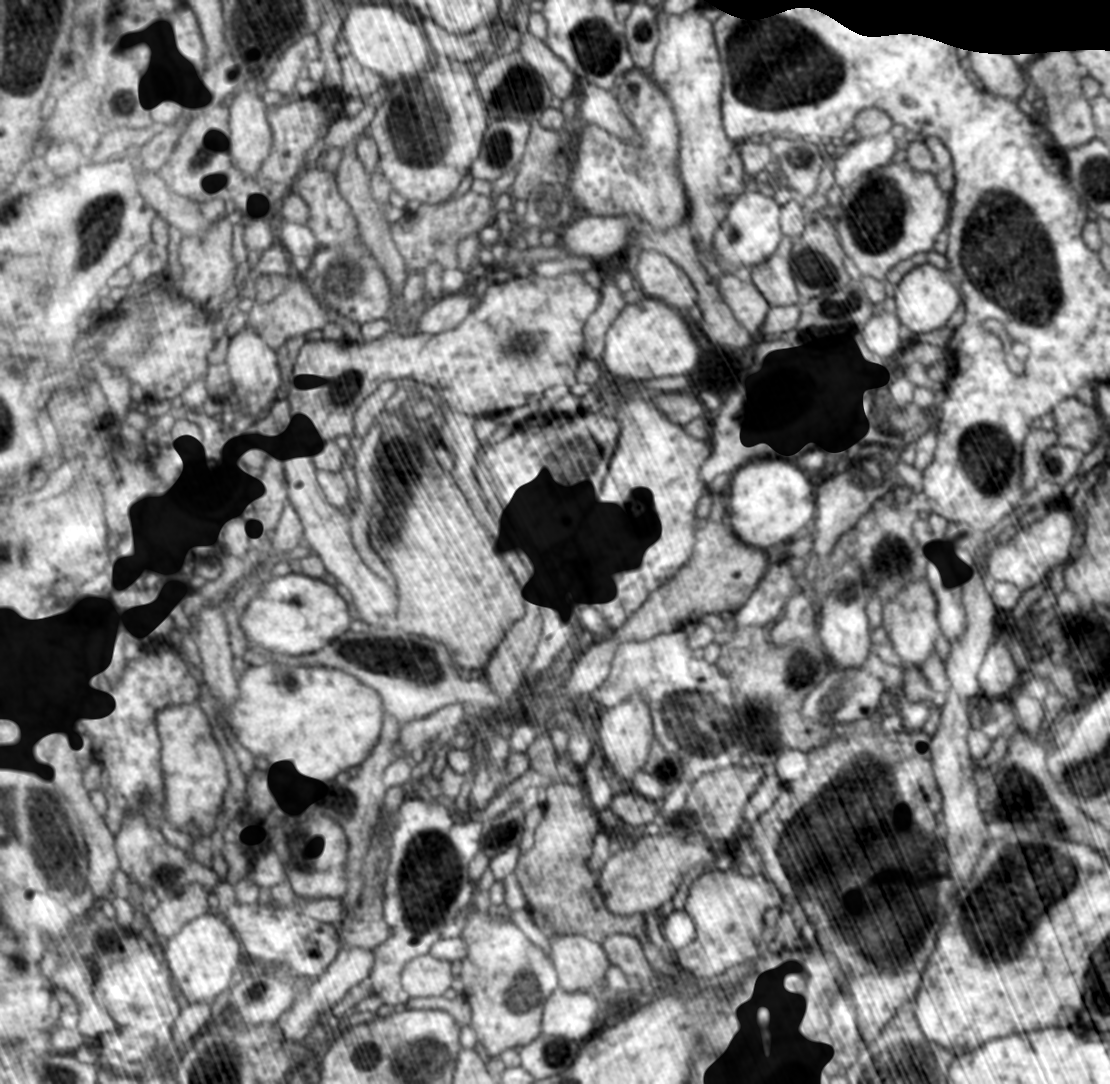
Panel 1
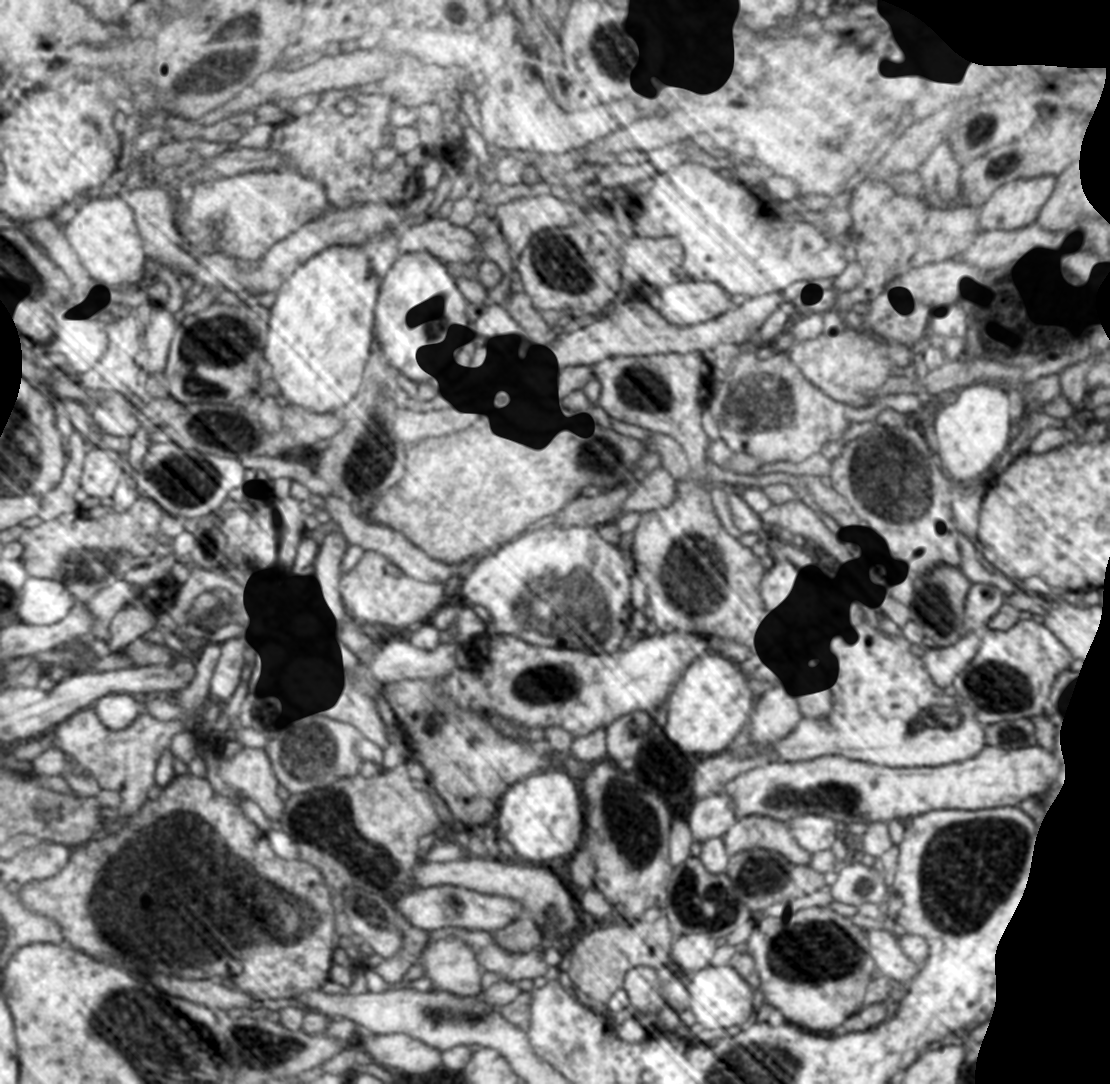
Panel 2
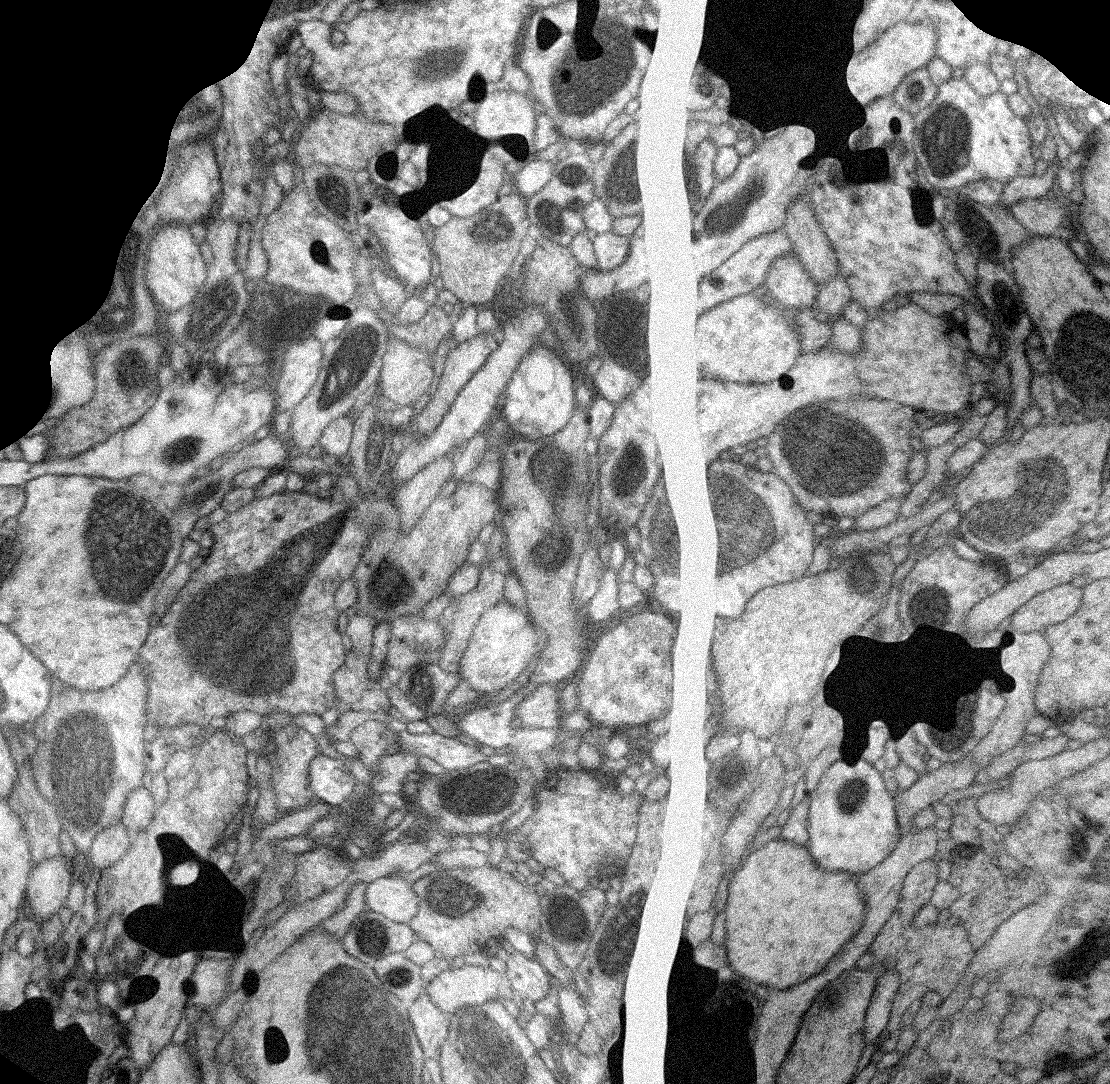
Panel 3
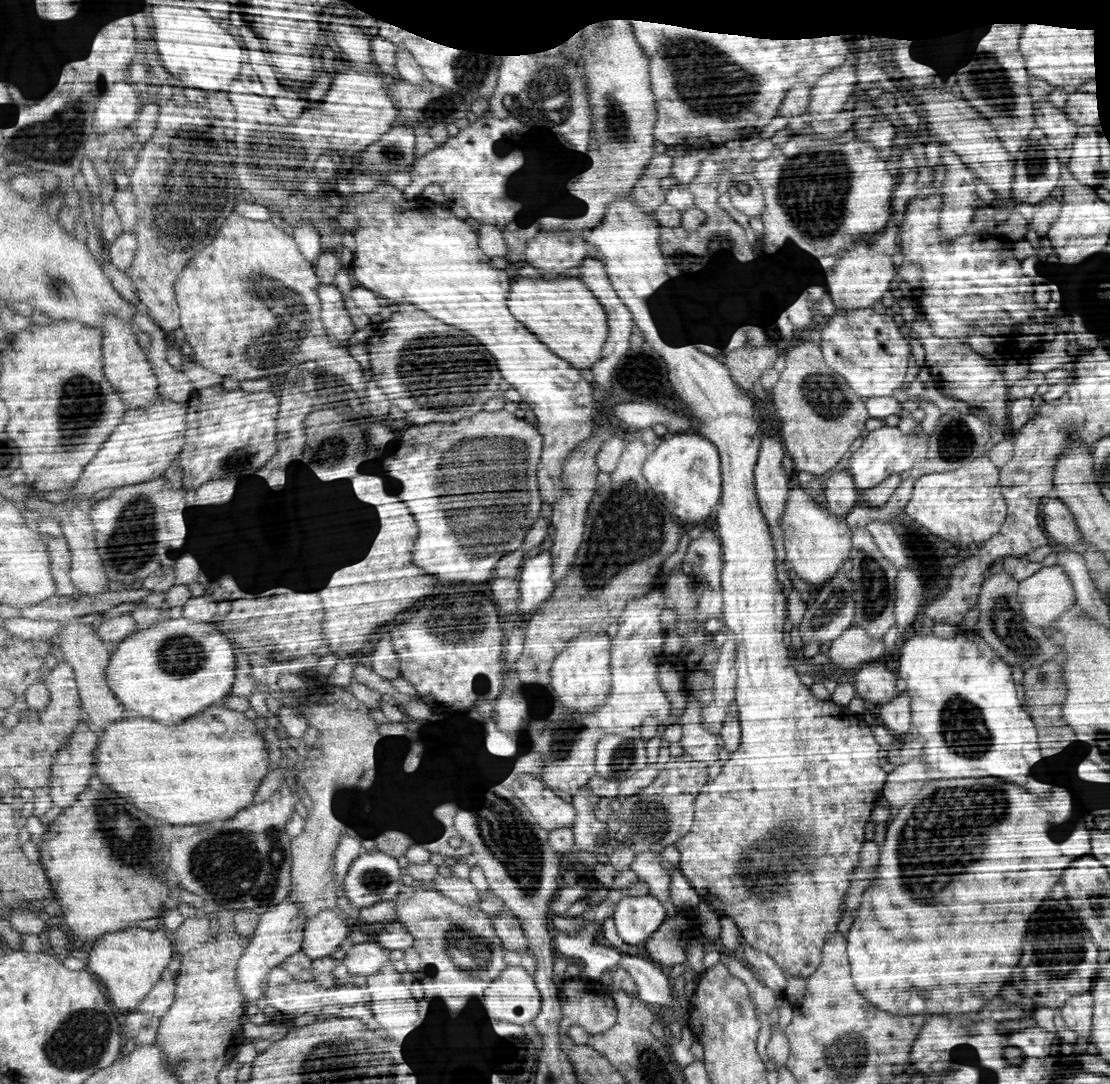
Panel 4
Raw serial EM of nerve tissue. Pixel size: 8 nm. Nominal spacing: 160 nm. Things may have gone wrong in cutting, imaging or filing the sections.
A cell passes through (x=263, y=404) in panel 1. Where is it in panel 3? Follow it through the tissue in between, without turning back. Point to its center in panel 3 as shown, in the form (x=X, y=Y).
(x=1052, y=605)

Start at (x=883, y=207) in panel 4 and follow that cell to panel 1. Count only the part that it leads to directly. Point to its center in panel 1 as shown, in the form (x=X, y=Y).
(x=892, y=213)

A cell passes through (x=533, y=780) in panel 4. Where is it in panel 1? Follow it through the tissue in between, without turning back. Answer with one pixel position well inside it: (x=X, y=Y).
(x=633, y=808)

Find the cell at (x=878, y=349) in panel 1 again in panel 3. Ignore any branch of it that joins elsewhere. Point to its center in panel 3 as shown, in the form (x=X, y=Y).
(x=533, y=176)

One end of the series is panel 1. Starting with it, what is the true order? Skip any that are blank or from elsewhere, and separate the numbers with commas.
1, 2, 3, 4

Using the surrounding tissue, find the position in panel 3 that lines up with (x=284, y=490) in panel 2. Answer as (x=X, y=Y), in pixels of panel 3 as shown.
(x=623, y=843)

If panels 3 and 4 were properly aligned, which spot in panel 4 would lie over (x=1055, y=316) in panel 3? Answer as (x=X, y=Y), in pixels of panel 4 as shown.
(x=326, y=148)

